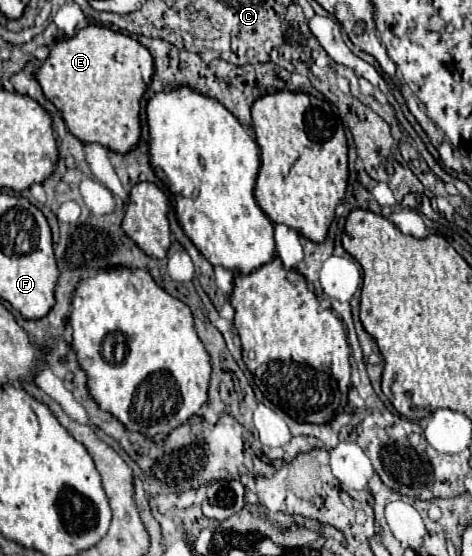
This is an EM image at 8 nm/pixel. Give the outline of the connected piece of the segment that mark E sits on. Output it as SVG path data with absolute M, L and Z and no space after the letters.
M88 25L74 37L60 37L50 45L48 59L36 71L44 97L62 113L66 127L82 143L100 143L116 153L128 153L140 139L140 99L154 73L154 63L144 45L130 35L100 25Z

